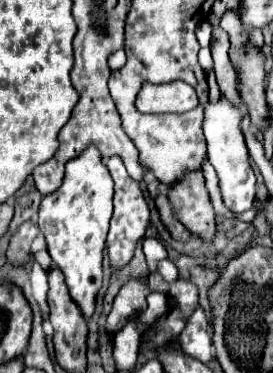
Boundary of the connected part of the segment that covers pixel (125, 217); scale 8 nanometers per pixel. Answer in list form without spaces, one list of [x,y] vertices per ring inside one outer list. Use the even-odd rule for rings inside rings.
[[[118,155],[110,157],[106,161],[106,167],[114,179],[114,215],[110,221],[110,233],[108,233],[108,255],[110,255],[110,263],[114,269],[124,267],[130,261],[130,253],[134,253],[136,243],[144,237],[144,231],[150,225],[150,211],[148,205],[142,197],[142,191],[138,187],[138,183],[128,175],[122,159]]]

